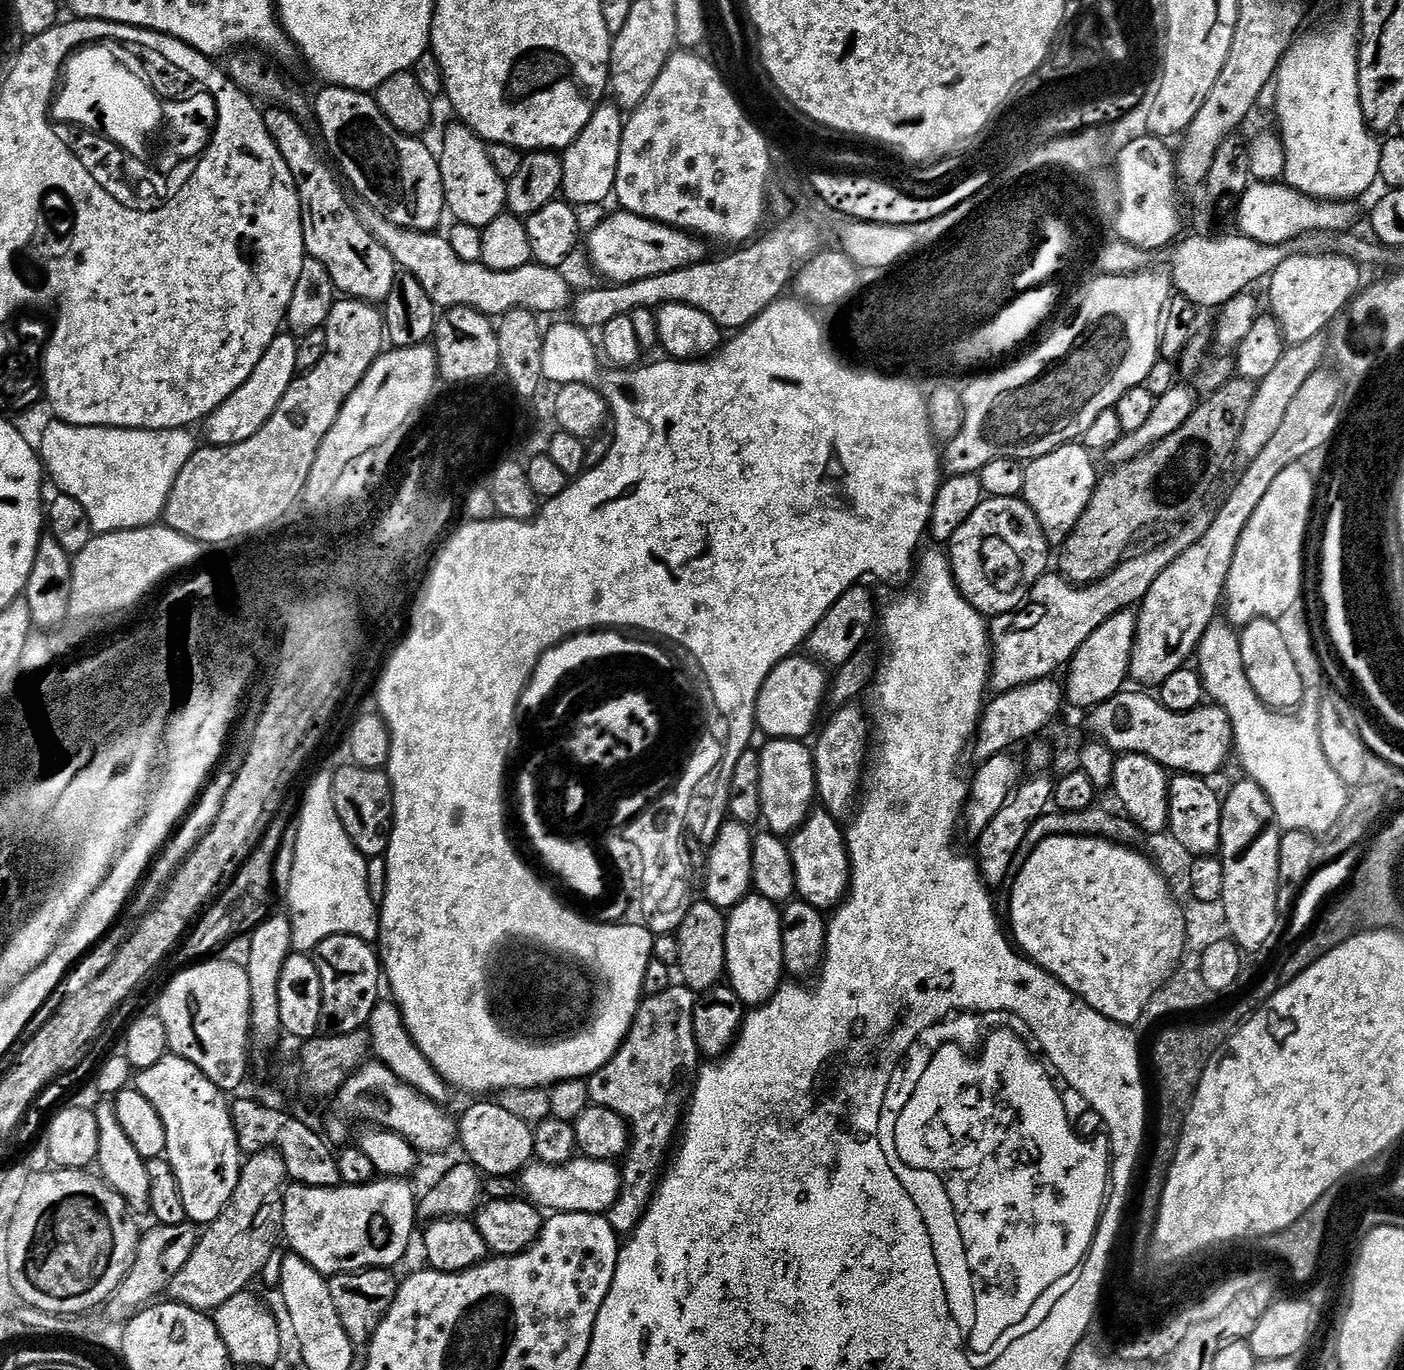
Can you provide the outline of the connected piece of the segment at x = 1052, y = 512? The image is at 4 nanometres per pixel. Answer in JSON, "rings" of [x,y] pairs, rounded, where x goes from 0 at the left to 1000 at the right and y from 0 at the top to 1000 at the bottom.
{"rings":[[[764,323],[757,324],[748,331],[742,331],[742,334],[731,336],[731,355],[728,364],[732,367],[734,372],[736,372],[747,398],[757,397],[758,393],[768,382],[768,378],[774,372],[782,350],[782,344],[781,345],[780,340],[778,339],[778,336],[778,331],[776,330],[771,323]]]}

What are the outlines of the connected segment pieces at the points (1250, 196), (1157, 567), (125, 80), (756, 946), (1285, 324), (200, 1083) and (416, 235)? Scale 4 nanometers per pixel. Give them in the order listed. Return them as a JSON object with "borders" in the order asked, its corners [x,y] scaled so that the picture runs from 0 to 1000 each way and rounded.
{"borders":[[[[892,133],[882,144],[883,153],[880,155],[880,161],[883,163],[882,172],[893,174],[893,177],[902,178],[915,178],[929,172],[934,169],[959,169],[967,166],[966,160],[969,158],[968,148],[962,146],[937,146],[925,139],[917,136],[914,133]]],[[[823,397],[818,403],[806,404],[798,409],[798,412],[786,423],[771,428],[762,426],[754,419],[741,420],[732,431],[729,442],[722,447],[715,447],[706,453],[706,504],[722,504],[725,501],[736,499],[737,496],[747,496],[755,487],[756,490],[771,469],[774,469],[788,451],[811,442],[819,428],[822,428],[825,419],[828,419],[841,402],[841,398]]],[[[61,33],[48,42],[43,66],[37,78],[37,85],[41,90],[43,88],[48,92],[53,89],[73,95],[78,104],[83,101],[80,99],[83,93],[88,93],[88,96],[94,93],[94,96],[97,96],[97,102],[93,105],[100,105],[100,102],[103,102],[103,96],[108,96],[111,92],[114,82],[111,73],[108,72],[108,68],[103,61],[85,50],[75,36],[68,33]]],[[[533,653],[520,664],[517,671],[517,712],[520,720],[527,726],[531,734],[541,734],[553,726],[559,709],[556,664],[546,655]]],[[[945,184],[941,187],[920,187],[902,205],[905,230],[910,235],[918,252],[941,245],[969,212],[969,193],[958,187]]],[[[122,769],[110,775],[110,778],[99,780],[95,793],[113,810],[115,822],[118,822],[117,844],[124,854],[124,860],[127,860],[134,891],[140,895],[152,893],[155,886],[161,883],[170,866],[172,849],[163,801],[138,775]]],[[[259,147],[253,150],[255,159],[265,169],[265,173],[281,188],[283,196],[294,201],[311,223],[311,226],[337,225],[348,232],[357,232],[362,227],[373,225],[381,229],[399,228],[405,224],[409,212],[398,196],[390,196],[381,191],[369,194],[369,197],[349,197],[343,192],[326,188],[318,172],[311,169],[296,169],[281,165]]]]}

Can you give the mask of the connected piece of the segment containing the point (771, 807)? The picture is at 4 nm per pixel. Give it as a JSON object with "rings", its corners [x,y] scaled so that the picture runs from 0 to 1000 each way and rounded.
{"rings":[[[552,539],[546,541],[545,546],[541,547],[541,558],[543,559],[543,591],[541,595],[546,607],[556,612],[563,611],[565,608],[569,607],[575,596],[580,592],[582,586],[581,580],[581,553],[578,545],[575,546],[573,540],[554,540]]]}

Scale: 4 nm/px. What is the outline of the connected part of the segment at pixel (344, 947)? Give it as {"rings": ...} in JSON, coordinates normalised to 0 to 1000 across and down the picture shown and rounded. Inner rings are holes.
{"rings":[[[236,683],[224,692],[224,698],[231,723],[228,753],[232,756],[248,756],[257,753],[269,734],[269,728],[271,726],[272,701],[269,693],[256,684]]]}

